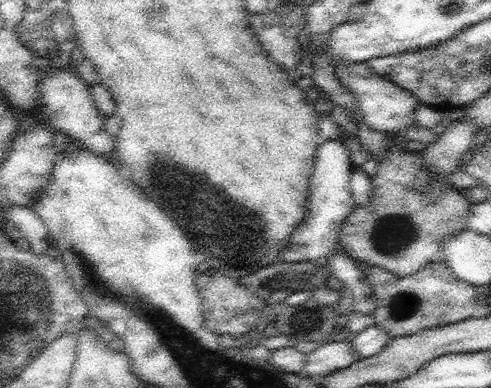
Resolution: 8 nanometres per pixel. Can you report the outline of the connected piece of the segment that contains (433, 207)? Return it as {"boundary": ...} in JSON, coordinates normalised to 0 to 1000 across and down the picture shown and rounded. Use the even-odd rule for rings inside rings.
{"boundary":[[[823,366],[798,374],[782,407],[772,410],[772,438],[756,456],[756,518],[745,531],[725,534],[709,554],[688,611],[697,647],[723,675],[786,691],[817,716],[847,706],[896,665],[902,629],[953,585],[951,557],[961,531],[937,487],[921,477],[890,510],[839,492],[847,448],[866,433],[862,394],[827,389],[823,376]]]}

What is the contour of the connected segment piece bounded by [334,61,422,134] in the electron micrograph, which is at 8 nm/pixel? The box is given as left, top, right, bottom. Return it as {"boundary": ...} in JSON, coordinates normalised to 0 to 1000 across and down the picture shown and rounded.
{"boundary":[[[684,160],[684,196],[701,227],[707,227],[729,258],[733,307],[754,330],[774,340],[819,340],[843,320],[843,286],[851,265],[859,265],[837,237],[811,222],[794,204],[766,191],[758,173],[743,160]]]}

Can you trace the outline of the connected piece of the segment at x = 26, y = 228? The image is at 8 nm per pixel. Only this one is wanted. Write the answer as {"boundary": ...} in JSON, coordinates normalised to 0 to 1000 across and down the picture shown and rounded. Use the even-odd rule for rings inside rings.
{"boundary":[[[29,531],[14,541],[16,564],[26,567],[45,608],[63,629],[61,649],[73,660],[90,660],[106,629],[102,598],[92,572],[73,552],[65,534]]]}

